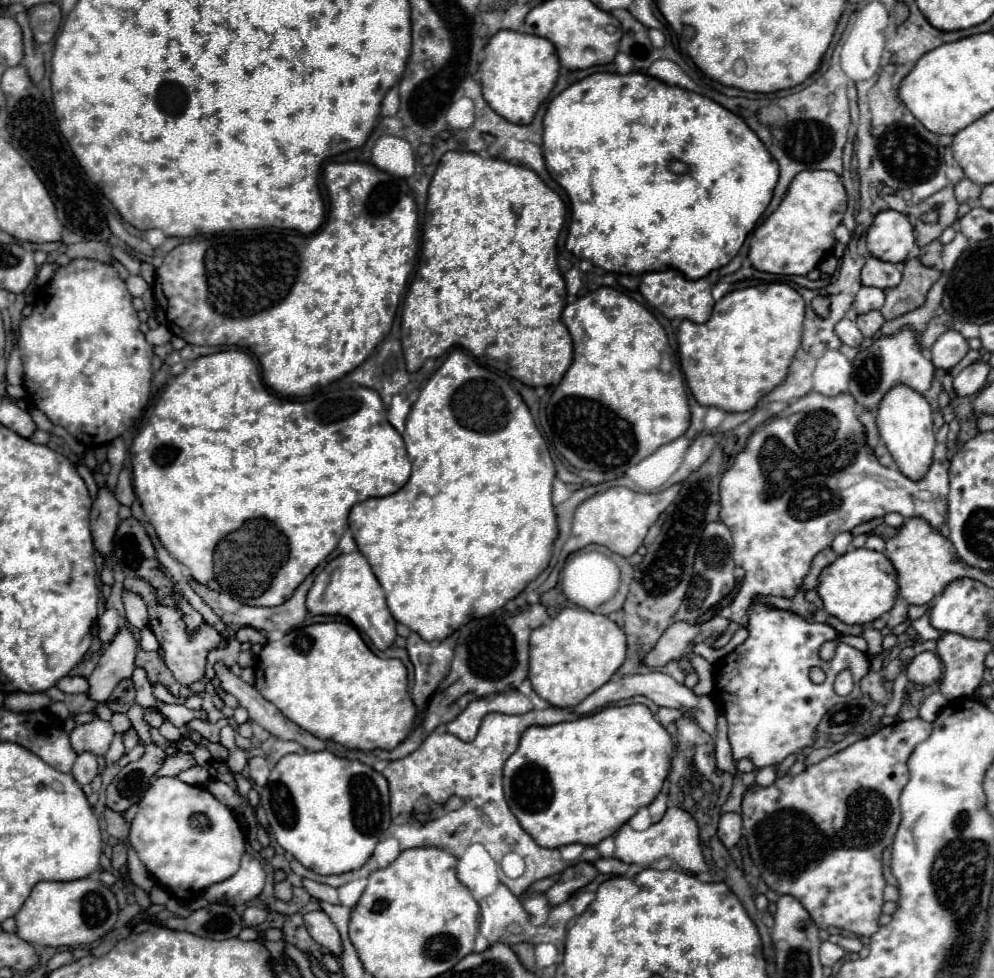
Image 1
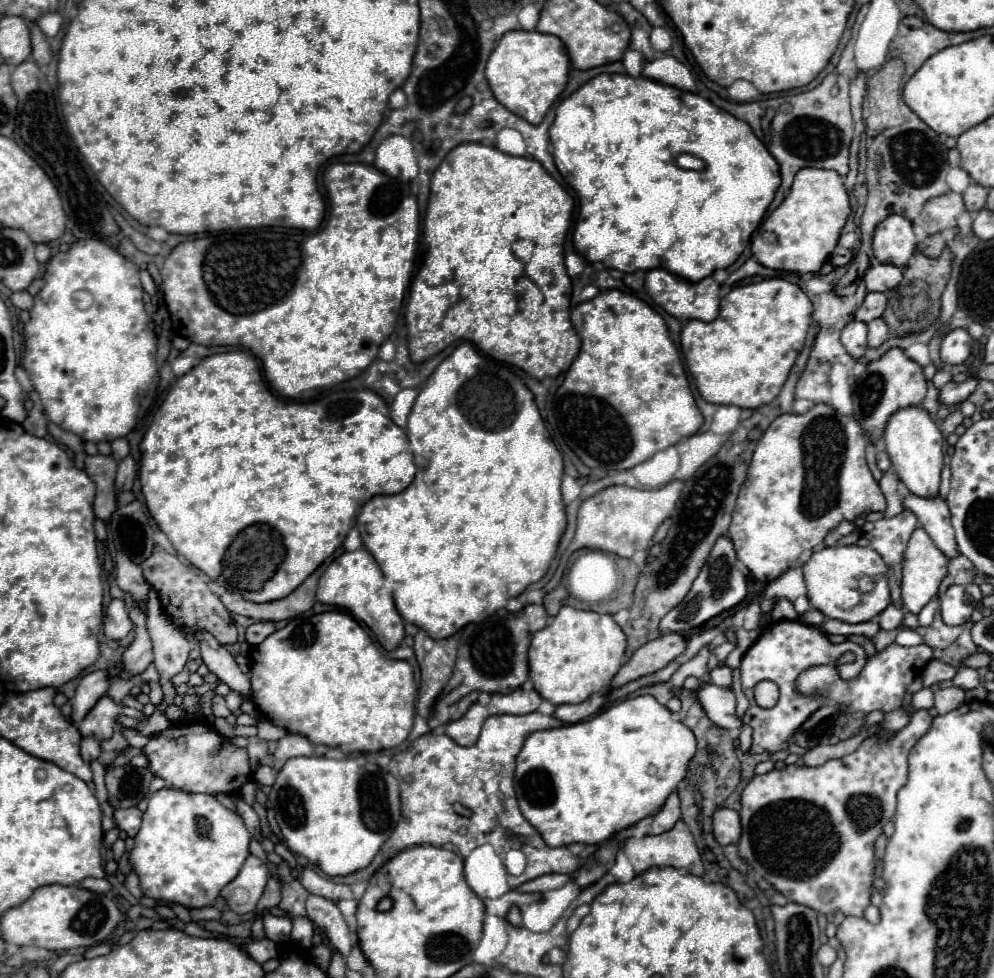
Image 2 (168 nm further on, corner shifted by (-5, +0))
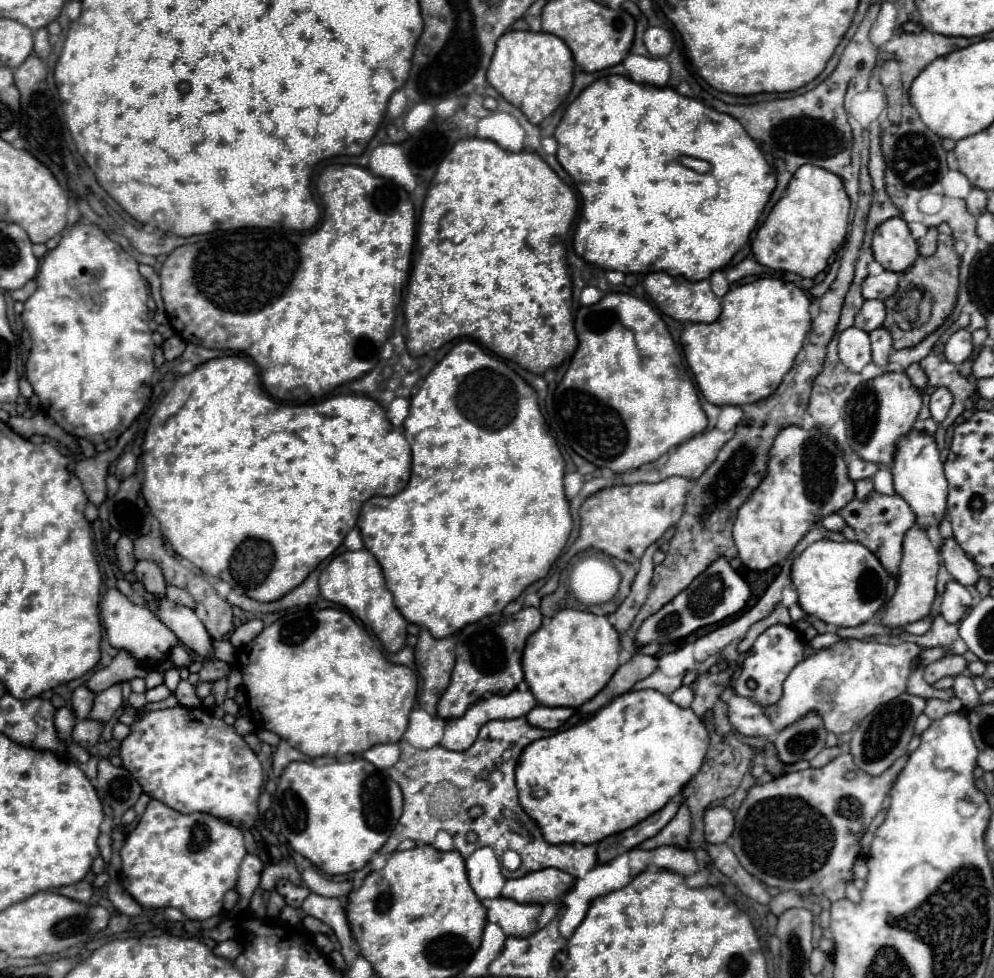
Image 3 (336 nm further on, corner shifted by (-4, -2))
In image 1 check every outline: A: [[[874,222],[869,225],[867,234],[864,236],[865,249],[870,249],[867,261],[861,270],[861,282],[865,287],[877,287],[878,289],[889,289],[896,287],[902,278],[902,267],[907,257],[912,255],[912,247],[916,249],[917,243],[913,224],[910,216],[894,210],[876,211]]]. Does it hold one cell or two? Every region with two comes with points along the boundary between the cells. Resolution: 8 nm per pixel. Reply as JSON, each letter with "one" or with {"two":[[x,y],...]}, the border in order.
{"A":{"two":[[868,255],[870,254],[882,260],[900,265]]}}

